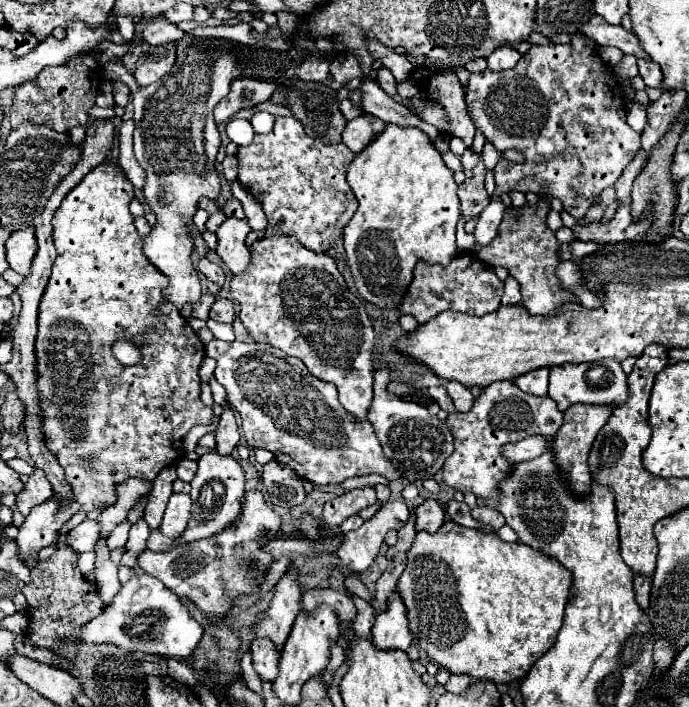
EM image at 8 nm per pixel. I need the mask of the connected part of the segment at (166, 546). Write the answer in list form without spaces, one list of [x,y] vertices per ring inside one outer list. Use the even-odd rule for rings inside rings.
[[[153,530],[151,536],[149,536],[149,540],[147,540],[147,548],[149,548],[149,550],[157,550],[157,552],[171,550],[171,548],[175,546],[175,540],[177,540],[177,538],[165,538],[165,536],[161,536],[161,532]]]

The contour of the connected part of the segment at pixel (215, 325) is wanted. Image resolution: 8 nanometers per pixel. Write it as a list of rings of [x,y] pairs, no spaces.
[[[209,318],[206,325],[213,332],[216,339],[228,342],[235,340],[233,326],[231,324],[222,324]]]

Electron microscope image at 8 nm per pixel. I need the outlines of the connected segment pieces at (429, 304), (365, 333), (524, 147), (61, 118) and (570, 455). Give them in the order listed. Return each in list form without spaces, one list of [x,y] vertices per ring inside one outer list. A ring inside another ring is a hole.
[[[463,252],[447,268],[417,264],[415,278],[407,290],[403,304],[399,306],[399,312],[415,316],[419,324],[425,324],[431,316],[437,316],[445,310],[483,316],[495,312],[501,306],[501,296],[503,296],[503,282],[493,272],[489,272],[487,264],[477,260],[473,252]]]
[[[263,236],[249,248],[249,266],[231,278],[231,296],[239,302],[239,318],[255,342],[275,346],[289,356],[303,360],[313,376],[331,382],[339,390],[339,400],[347,412],[357,418],[367,418],[373,400],[373,344],[375,332],[365,312],[363,302],[347,288],[335,260],[329,254],[319,254],[305,248],[295,236]]]
[[[581,32],[573,34],[569,44],[531,46],[511,70],[493,72],[487,68],[485,72],[471,74],[465,86],[465,104],[475,128],[483,132],[485,140],[491,142],[497,152],[519,148],[527,158],[523,164],[507,162],[505,158],[497,162],[493,168],[497,188],[491,200],[499,200],[501,194],[511,190],[549,194],[559,198],[565,210],[579,220],[591,208],[593,196],[601,194],[607,186],[613,186],[641,148],[641,134],[637,134],[625,120],[625,98],[619,82],[611,68],[599,58],[597,44]],[[541,140],[551,142],[551,152],[545,154],[541,150]]]
[[[79,54],[69,58],[61,66],[43,68],[39,76],[27,84],[21,84],[17,88],[17,94],[13,98],[13,110],[11,110],[11,124],[17,128],[23,120],[31,120],[33,124],[51,124],[57,132],[69,132],[73,126],[91,126],[93,118],[89,116],[89,108],[95,106],[95,96],[99,90],[99,64],[91,54]]]
[[[575,404],[575,406],[567,408],[567,412],[563,412],[565,420],[555,434],[553,450],[555,450],[555,458],[557,458],[559,468],[563,470],[563,476],[567,478],[569,488],[575,494],[589,492],[589,486],[591,486],[591,472],[589,472],[589,464],[587,464],[589,450],[591,450],[591,444],[593,444],[597,432],[603,428],[603,424],[611,416],[611,412],[613,412],[611,404]]]

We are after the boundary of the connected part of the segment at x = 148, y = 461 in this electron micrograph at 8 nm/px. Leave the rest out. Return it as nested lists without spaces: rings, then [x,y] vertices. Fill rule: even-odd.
[[[99,166],[95,170],[91,170],[81,184],[77,184],[63,200],[63,204],[59,206],[59,210],[55,212],[53,218],[53,240],[55,240],[55,248],[57,248],[57,260],[53,264],[53,272],[49,278],[49,284],[45,288],[45,294],[41,298],[39,304],[39,332],[35,338],[35,356],[37,356],[37,392],[39,392],[39,408],[41,408],[41,432],[45,438],[45,446],[57,456],[59,464],[65,470],[65,480],[71,486],[71,494],[73,494],[73,502],[59,502],[57,496],[51,496],[45,504],[35,506],[23,520],[23,524],[19,526],[19,534],[17,534],[17,544],[19,544],[19,554],[21,560],[25,560],[27,554],[31,552],[39,552],[45,546],[53,544],[53,536],[55,532],[77,512],[91,512],[91,510],[105,510],[109,506],[113,506],[117,502],[117,492],[115,488],[119,484],[123,484],[129,478],[141,478],[147,482],[153,482],[157,478],[157,474],[167,468],[167,466],[175,466],[179,462],[179,458],[185,458],[185,450],[183,450],[183,436],[197,424],[211,424],[213,418],[213,410],[207,408],[201,398],[199,398],[199,366],[201,360],[205,358],[205,346],[199,340],[199,336],[195,334],[195,330],[187,324],[187,320],[179,314],[179,310],[175,306],[163,306],[163,294],[161,290],[167,286],[167,278],[163,274],[157,272],[157,268],[147,260],[147,256],[143,256],[143,240],[137,234],[135,226],[133,226],[133,216],[129,212],[129,202],[133,200],[133,184],[129,184],[129,180],[125,178],[123,170],[115,168],[115,166]],[[117,340],[131,340],[135,346],[141,348],[141,360],[139,364],[133,366],[123,366],[119,360],[115,360],[115,356],[111,354],[111,346]]]

